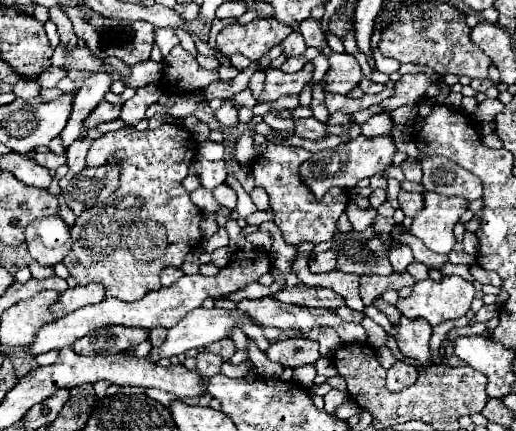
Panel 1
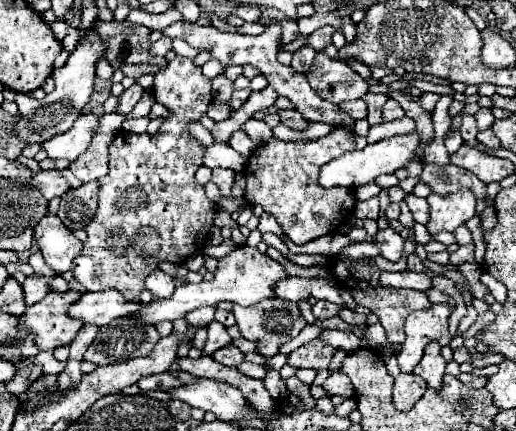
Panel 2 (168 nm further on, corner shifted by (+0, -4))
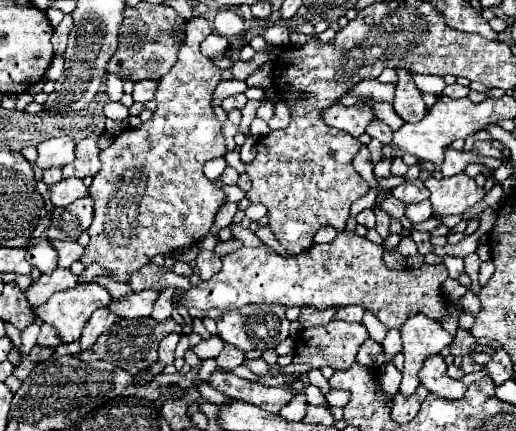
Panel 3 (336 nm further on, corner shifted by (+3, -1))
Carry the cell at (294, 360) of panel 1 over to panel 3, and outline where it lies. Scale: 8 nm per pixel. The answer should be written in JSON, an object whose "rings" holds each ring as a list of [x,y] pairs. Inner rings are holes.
{"rings":[[[337,319],[327,325],[303,329],[297,337],[293,363],[307,363],[317,369],[321,369],[325,365],[329,365],[333,369],[347,369],[355,361],[355,355],[367,337],[369,337],[367,329],[361,323],[347,323],[347,321],[337,321]]]}

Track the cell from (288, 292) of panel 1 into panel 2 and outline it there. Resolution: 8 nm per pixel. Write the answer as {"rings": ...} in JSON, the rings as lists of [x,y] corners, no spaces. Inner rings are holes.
{"rings":[[[318,300],[314,306],[312,306],[312,312],[318,320],[326,320],[326,318],[332,318],[336,316],[340,310],[340,306],[332,304],[332,302],[326,302],[326,300]]]}

